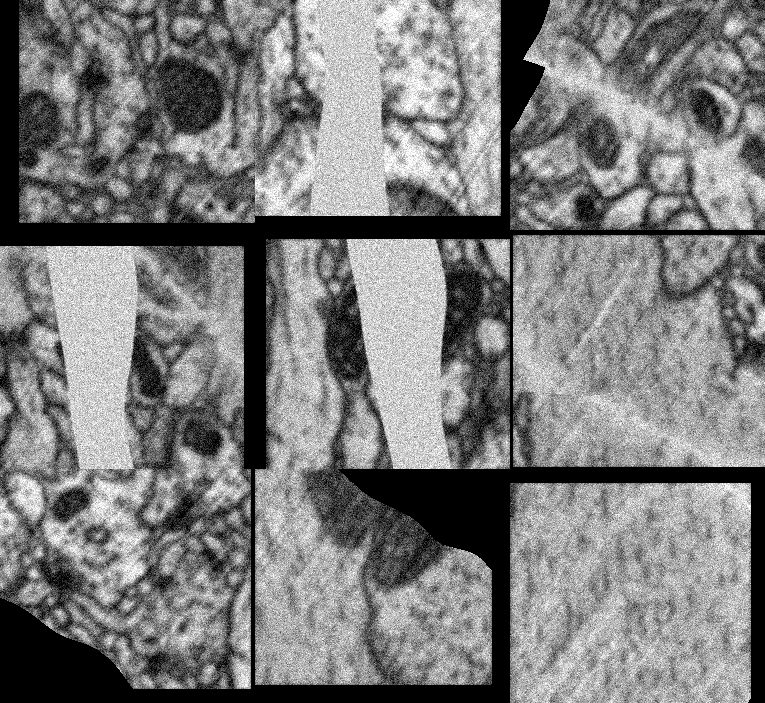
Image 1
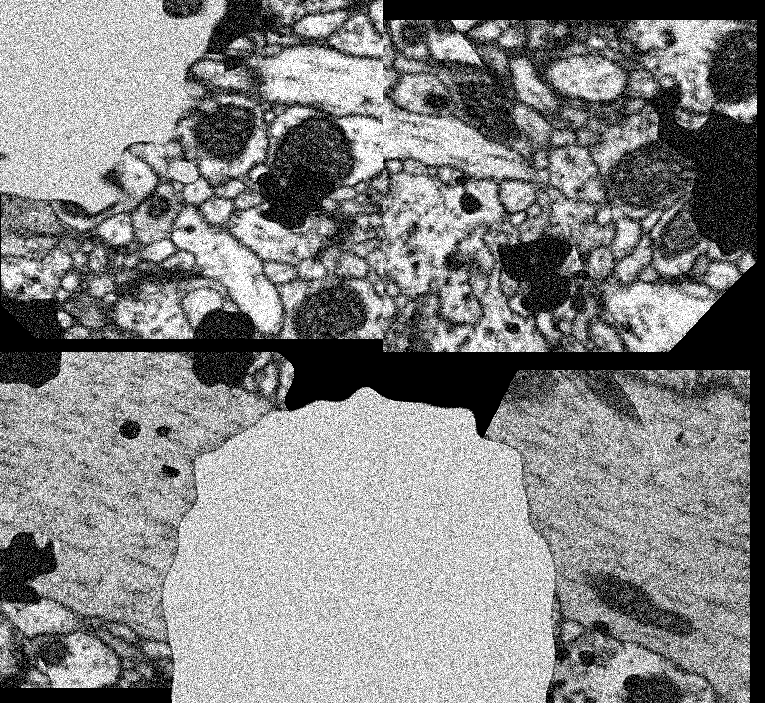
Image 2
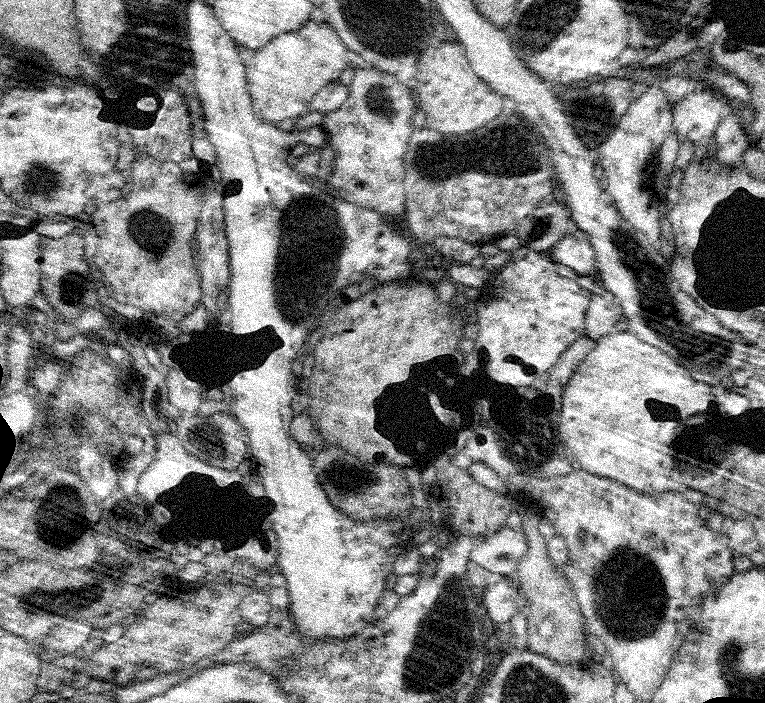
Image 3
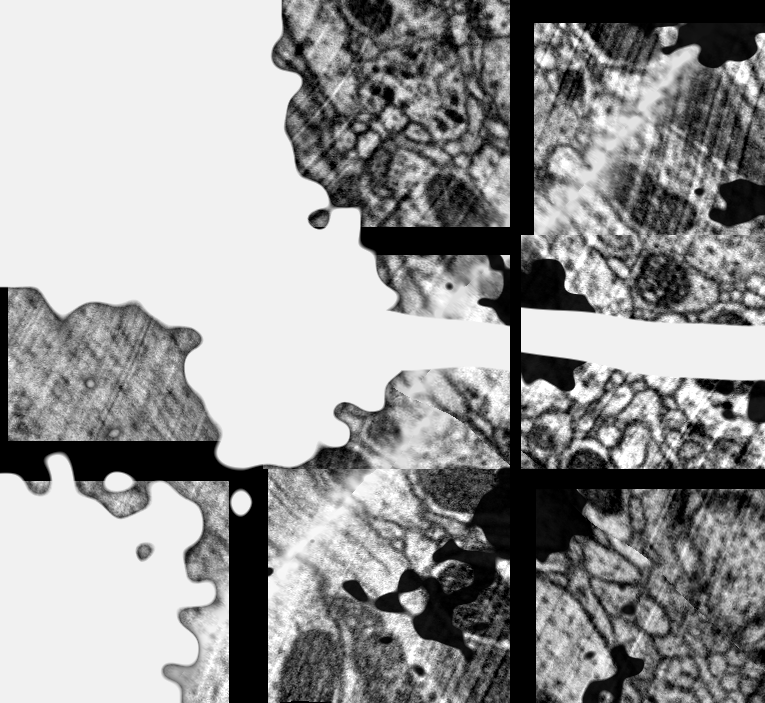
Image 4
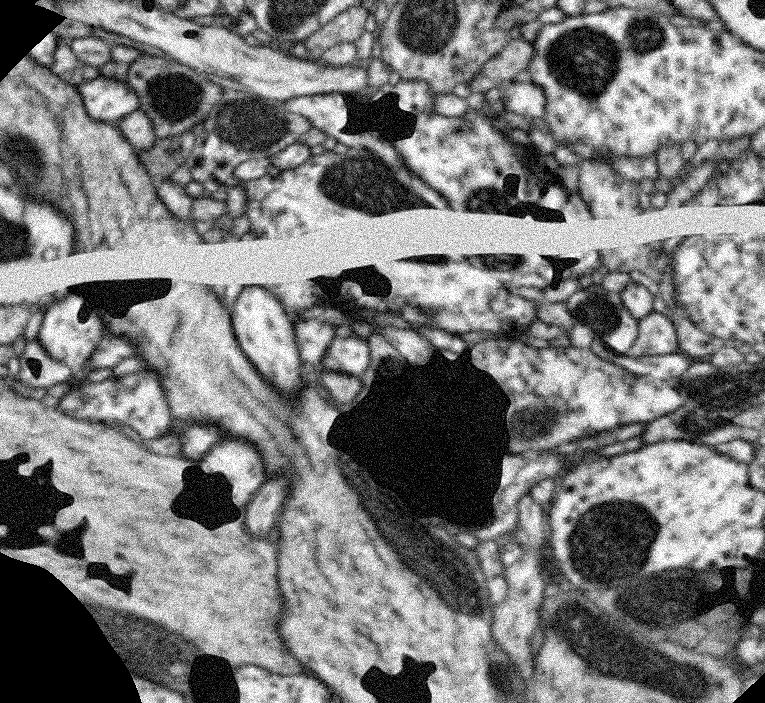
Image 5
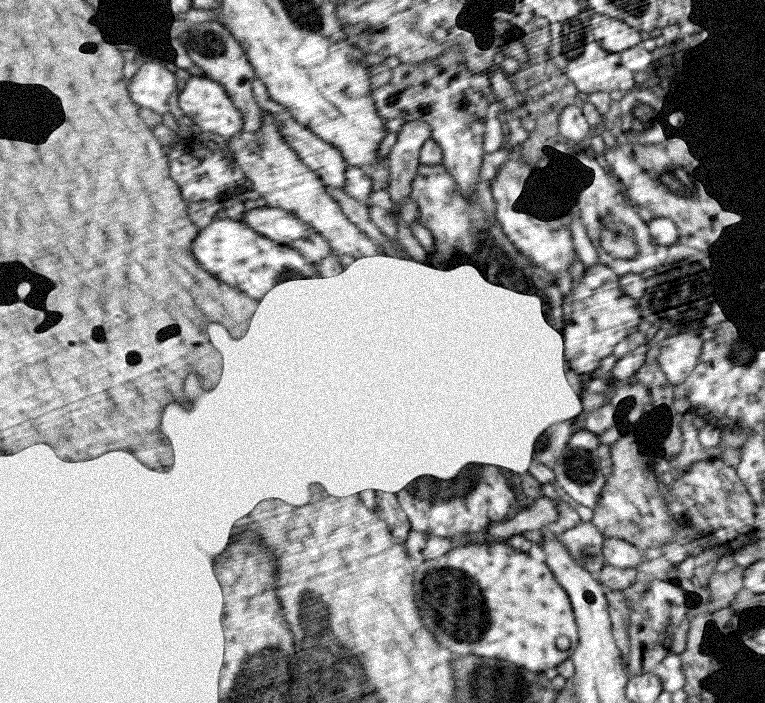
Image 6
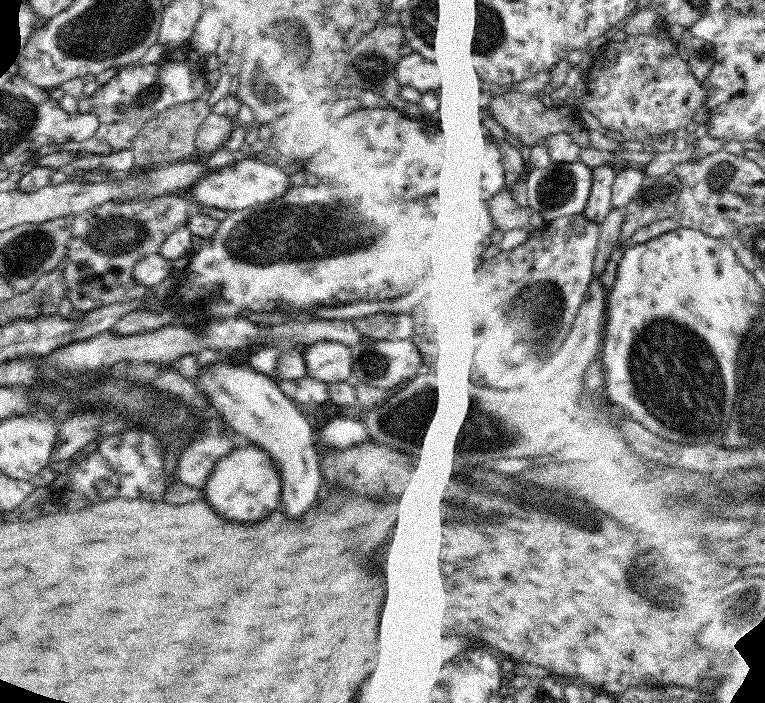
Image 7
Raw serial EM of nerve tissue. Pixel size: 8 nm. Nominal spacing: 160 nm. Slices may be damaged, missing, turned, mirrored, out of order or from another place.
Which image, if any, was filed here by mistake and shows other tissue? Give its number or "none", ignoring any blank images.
3

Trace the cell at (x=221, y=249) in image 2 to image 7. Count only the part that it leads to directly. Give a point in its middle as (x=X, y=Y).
(x=563, y=149)

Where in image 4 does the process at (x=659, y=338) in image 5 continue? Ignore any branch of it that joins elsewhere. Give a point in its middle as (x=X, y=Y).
(x=597, y=561)

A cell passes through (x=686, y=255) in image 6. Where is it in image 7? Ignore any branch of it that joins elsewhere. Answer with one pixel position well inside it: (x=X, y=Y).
(x=373, y=59)

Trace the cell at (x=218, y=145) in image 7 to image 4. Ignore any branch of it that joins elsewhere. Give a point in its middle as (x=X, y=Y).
(x=566, y=163)

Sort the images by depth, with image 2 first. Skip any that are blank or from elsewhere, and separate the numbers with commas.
2, 1, 6, 4, 7, 5

